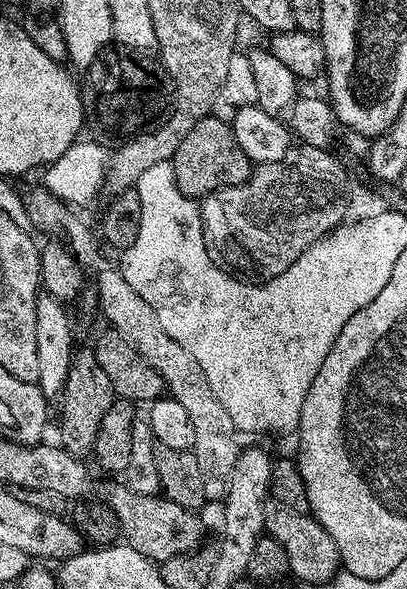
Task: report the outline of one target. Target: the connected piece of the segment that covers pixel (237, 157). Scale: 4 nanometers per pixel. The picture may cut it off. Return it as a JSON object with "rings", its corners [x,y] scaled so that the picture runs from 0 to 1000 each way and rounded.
{"rings":[[[536,195],[494,202],[494,209],[445,236],[445,250],[435,250],[418,275],[435,317],[472,338],[496,338],[536,321],[602,311],[617,302],[622,285],[622,275],[602,256],[592,256],[592,243],[582,243],[582,229],[565,211],[555,204],[548,207]]]}

